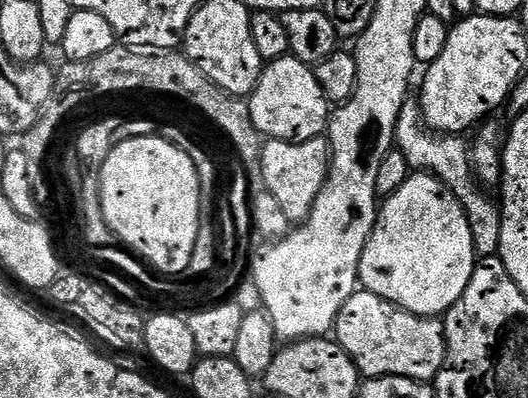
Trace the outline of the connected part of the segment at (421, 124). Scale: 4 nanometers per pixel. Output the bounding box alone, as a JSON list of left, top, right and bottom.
[394,99,501,257]

